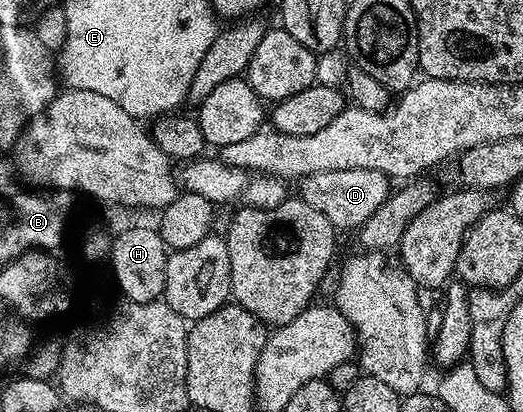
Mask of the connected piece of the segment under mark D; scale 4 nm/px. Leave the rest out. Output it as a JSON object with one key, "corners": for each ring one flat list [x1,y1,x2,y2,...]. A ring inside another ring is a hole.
{"corners":[[354,168,353,170,325,170,321,174,309,174,298,181,297,188,299,188,298,195,302,200,309,202,313,210,321,210,321,214,329,218,329,222,335,229,358,230,366,220,373,218,373,214,381,210,381,206,387,201,389,195,387,184,389,184,389,177,381,170]]}

